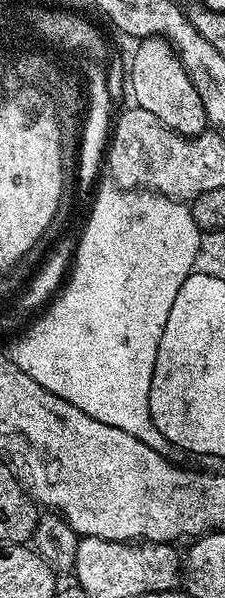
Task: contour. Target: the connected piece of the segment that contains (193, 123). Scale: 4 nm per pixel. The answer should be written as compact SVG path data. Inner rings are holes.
M150 37L142 39L138 46L131 64L131 88L135 104L141 110L151 112L177 134L193 137L204 133L209 123L201 96L170 43L162 37Z

